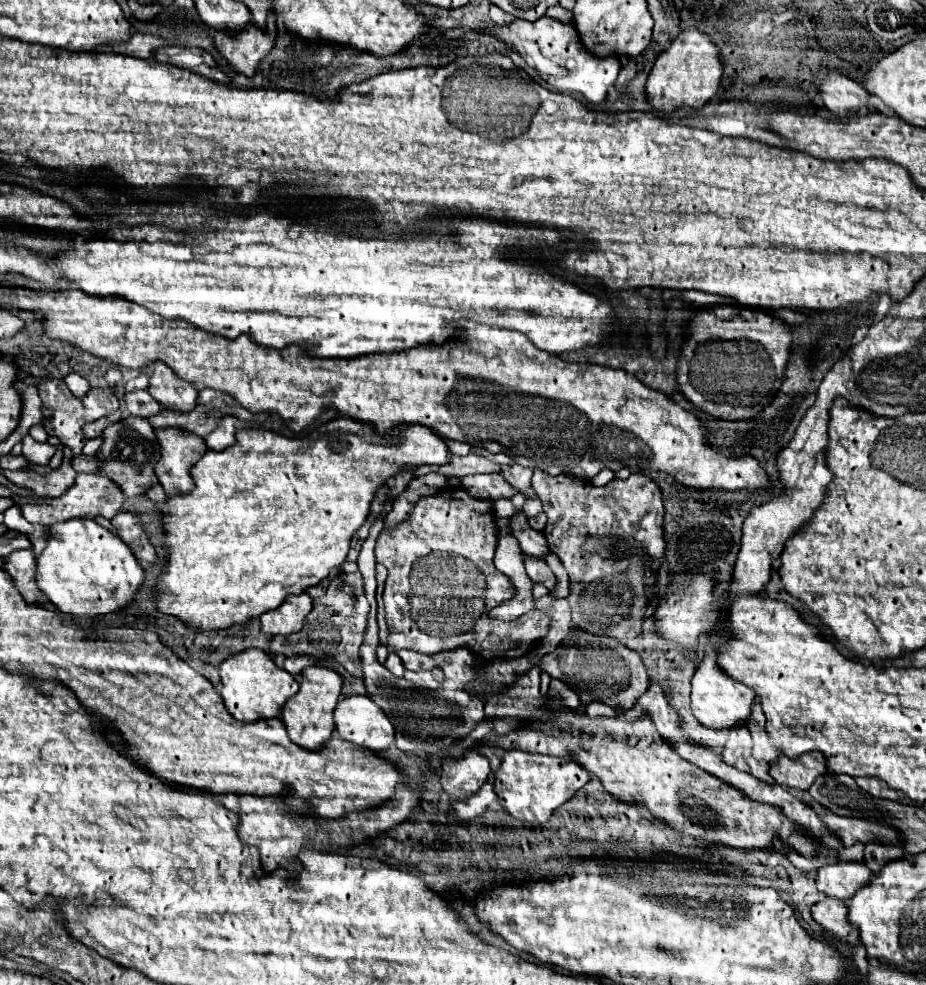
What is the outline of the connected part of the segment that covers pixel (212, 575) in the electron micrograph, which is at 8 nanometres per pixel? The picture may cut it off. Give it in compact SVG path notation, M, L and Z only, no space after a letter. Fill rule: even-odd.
M334 418L322 426L318 426L316 430L312 430L310 436L304 438L288 438L282 434L276 434L272 430L238 430L236 432L236 444L222 450L222 452L214 452L208 450L202 460L198 460L198 464L194 464L194 468L190 470L190 476L194 480L194 488L182 496L170 496L166 498L168 510L160 516L160 526L164 528L164 546L168 548L168 558L166 558L166 566L162 576L158 578L156 586L152 588L152 592L158 596L156 598L156 608L162 614L170 614L178 620L182 620L186 626L190 626L192 630L226 630L234 624L244 626L250 618L256 618L268 610L278 608L286 596L290 594L300 594L310 586L316 586L320 580L324 580L328 576L328 572L334 566L340 566L346 560L348 548L350 548L350 540L354 536L354 532L364 524L368 510L370 510L370 502L374 498L374 494L382 488L382 484L398 474L402 470L402 466L406 466L406 462L410 466L422 466L422 464L446 464L448 458L448 448L446 442L436 436L428 426L422 424L410 424L410 426L400 426L392 440L378 440L376 436L370 434L372 426L366 422L358 422L352 418ZM356 428L366 428L366 436L360 436Z

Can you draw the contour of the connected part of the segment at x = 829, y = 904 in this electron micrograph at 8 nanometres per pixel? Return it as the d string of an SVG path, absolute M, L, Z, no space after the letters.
M824 898L820 900L814 908L812 908L812 916L814 920L828 932L832 932L834 936L842 938L848 944L858 944L858 930L854 926L850 926L850 922L846 920L846 912L848 906L842 900L830 900Z

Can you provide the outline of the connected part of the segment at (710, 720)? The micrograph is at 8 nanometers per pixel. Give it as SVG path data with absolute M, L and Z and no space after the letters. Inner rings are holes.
M720 630L716 634L710 636L710 640L704 644L704 658L692 678L692 712L696 716L696 720L700 724L704 724L706 728L716 728L716 730L722 730L722 728L736 728L736 726L742 726L746 724L746 720L750 718L750 708L752 708L752 702L756 698L756 694L736 682L736 680L730 680L716 664L716 648L718 644L724 640L726 636L720 636Z

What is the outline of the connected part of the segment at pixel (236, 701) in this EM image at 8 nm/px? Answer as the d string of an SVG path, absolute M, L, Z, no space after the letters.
M246 648L244 652L226 658L220 664L220 678L222 678L222 692L220 692L222 700L230 710L230 714L240 722L276 718L284 702L298 692L298 682L284 668L276 666L266 652L258 648Z

